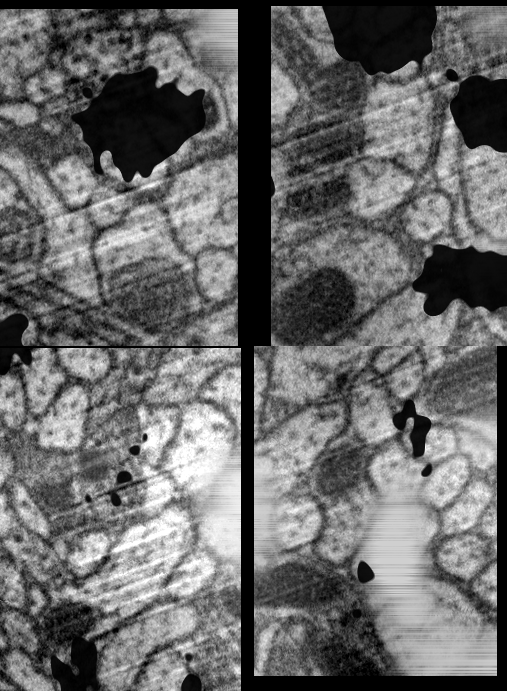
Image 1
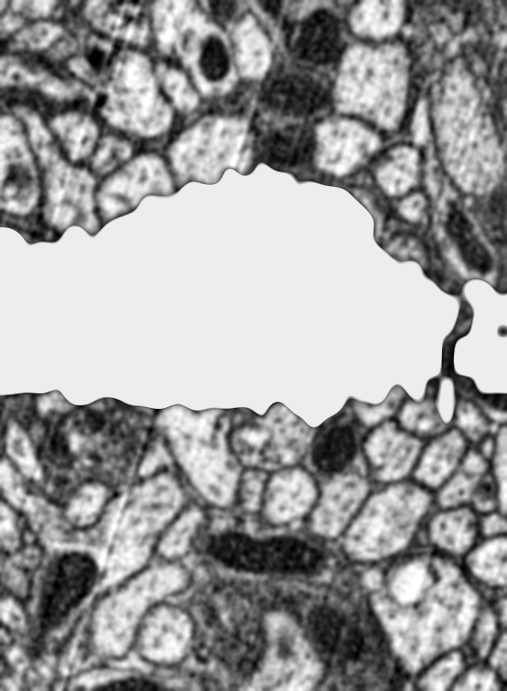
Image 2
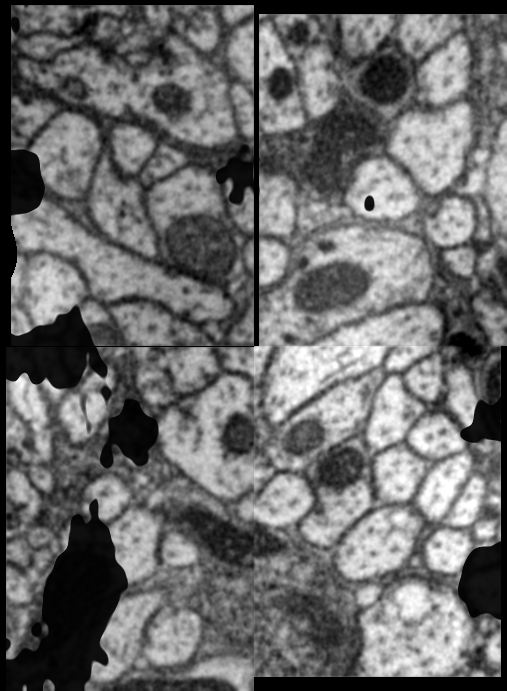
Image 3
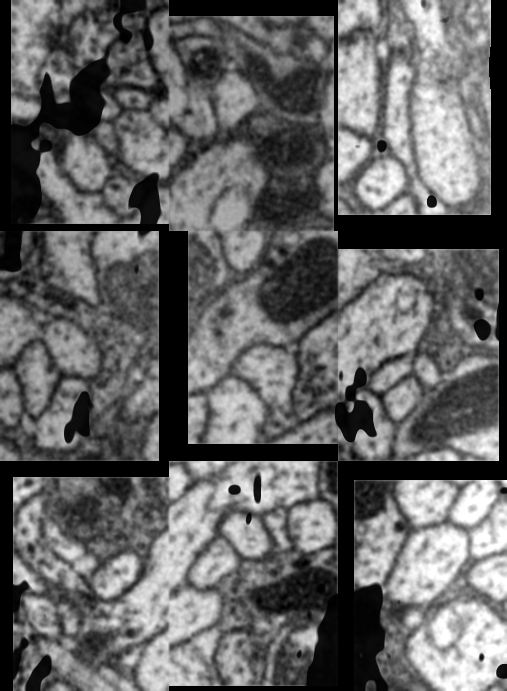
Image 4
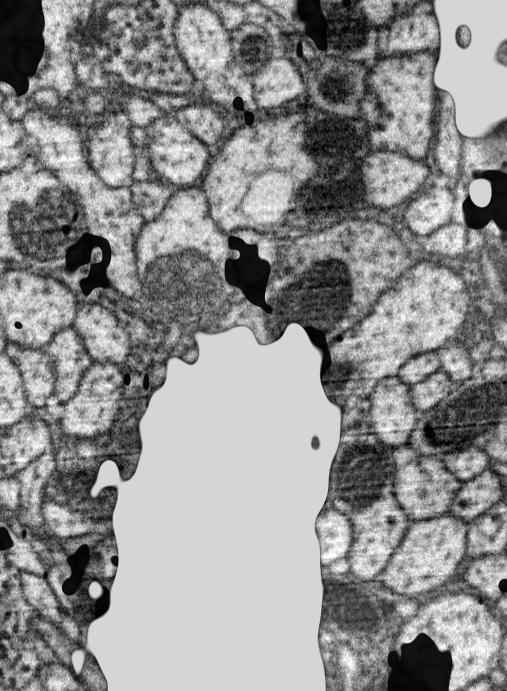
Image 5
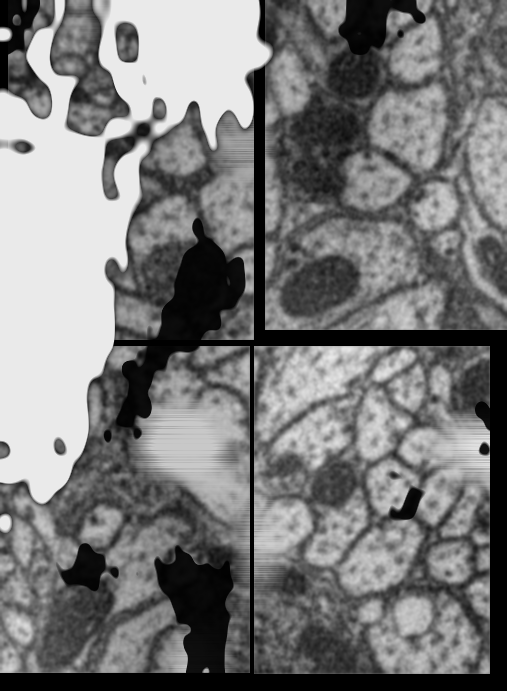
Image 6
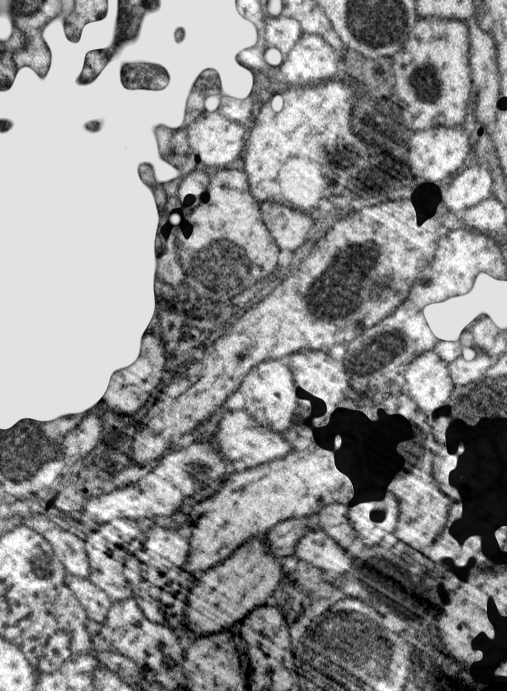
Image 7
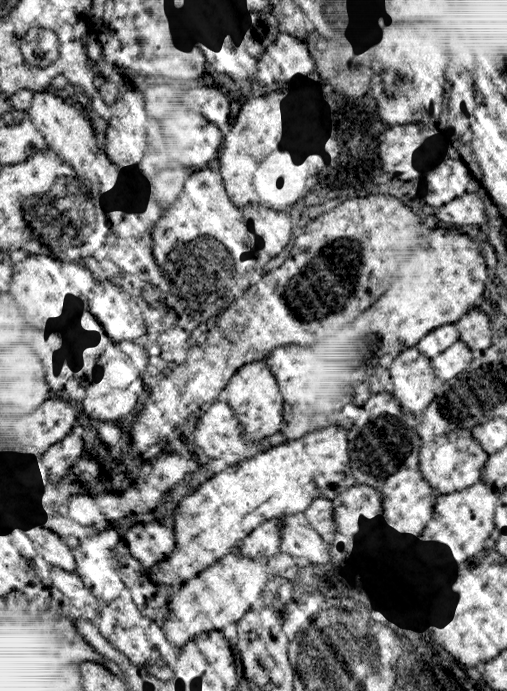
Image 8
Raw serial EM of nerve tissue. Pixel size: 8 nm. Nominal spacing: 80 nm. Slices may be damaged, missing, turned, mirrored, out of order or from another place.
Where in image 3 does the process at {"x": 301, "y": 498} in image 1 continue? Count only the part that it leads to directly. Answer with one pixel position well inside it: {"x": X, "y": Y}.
{"x": 283, "y": 503}

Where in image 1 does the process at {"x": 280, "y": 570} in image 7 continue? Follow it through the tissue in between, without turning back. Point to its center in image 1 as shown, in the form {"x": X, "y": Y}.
{"x": 135, "y": 641}

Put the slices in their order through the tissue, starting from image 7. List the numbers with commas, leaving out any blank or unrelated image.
7, 8, 5, 4, 1, 2, 6, 3

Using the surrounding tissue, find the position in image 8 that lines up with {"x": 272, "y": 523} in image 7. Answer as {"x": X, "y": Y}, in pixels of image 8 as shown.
{"x": 262, "y": 520}

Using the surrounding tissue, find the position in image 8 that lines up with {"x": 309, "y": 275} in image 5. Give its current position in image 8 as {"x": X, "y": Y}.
{"x": 325, "y": 254}

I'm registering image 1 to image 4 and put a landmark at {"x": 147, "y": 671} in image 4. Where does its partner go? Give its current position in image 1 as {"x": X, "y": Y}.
{"x": 115, "y": 653}

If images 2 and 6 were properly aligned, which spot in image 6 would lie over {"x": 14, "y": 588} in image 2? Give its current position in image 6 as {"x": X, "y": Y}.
{"x": 29, "y": 610}

